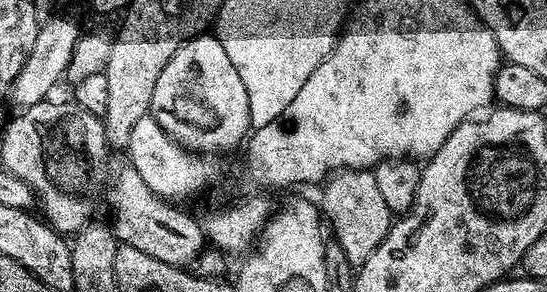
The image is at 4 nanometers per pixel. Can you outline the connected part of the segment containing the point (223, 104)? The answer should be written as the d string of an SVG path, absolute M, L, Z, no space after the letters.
M214 34L194 36L169 58L157 86L153 86L150 115L182 148L196 154L227 152L248 139L252 131L249 94L229 62L222 39Z

